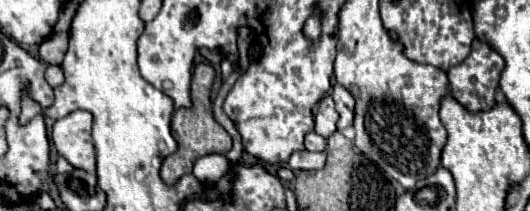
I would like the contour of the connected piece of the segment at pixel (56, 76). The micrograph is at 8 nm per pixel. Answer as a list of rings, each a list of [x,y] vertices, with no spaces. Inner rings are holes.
[[[48,65],[46,69],[46,81],[50,87],[60,87],[64,83],[64,73],[62,73],[62,67],[58,65]]]

